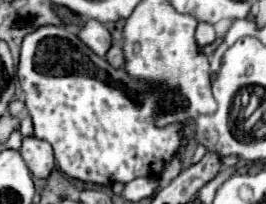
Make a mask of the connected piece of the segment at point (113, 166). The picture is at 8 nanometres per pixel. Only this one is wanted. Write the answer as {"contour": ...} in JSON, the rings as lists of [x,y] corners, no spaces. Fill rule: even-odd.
{"contour":[[[64,25],[36,29],[36,33],[24,37],[18,79],[26,93],[26,107],[34,121],[34,135],[52,145],[56,163],[68,177],[98,185],[114,185],[118,181],[128,183],[138,177],[158,179],[164,165],[180,149],[184,123],[158,127],[156,117],[172,109],[184,109],[186,99],[162,83],[144,83],[130,77],[126,69],[114,69],[104,57],[94,55],[92,49]]]}

